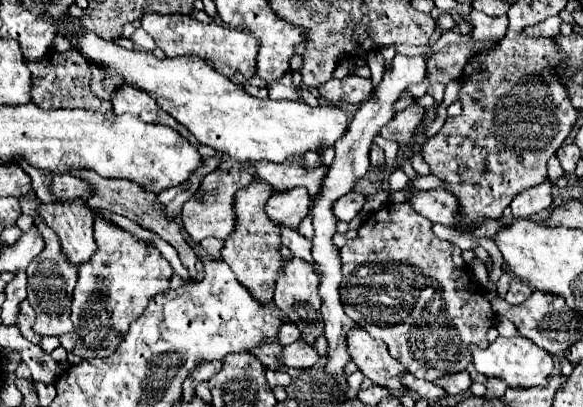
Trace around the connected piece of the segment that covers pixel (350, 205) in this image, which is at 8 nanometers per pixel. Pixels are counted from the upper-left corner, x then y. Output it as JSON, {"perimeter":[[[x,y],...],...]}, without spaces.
{"perimeter":[[[351,191],[351,193],[343,195],[343,197],[335,203],[333,211],[335,211],[335,215],[337,215],[339,221],[351,221],[351,219],[357,217],[357,213],[361,211],[361,207],[363,207],[365,201],[367,201],[367,195],[361,195],[361,193],[357,193],[357,191]]]}

